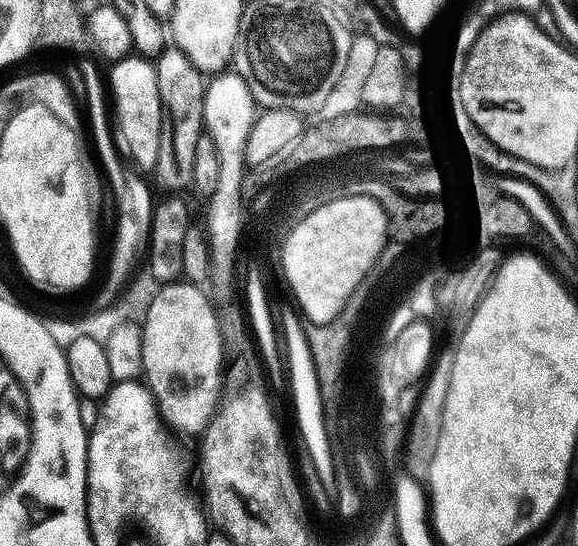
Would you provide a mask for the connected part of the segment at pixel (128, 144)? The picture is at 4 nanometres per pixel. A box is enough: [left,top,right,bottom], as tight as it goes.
[109,53,163,172]

